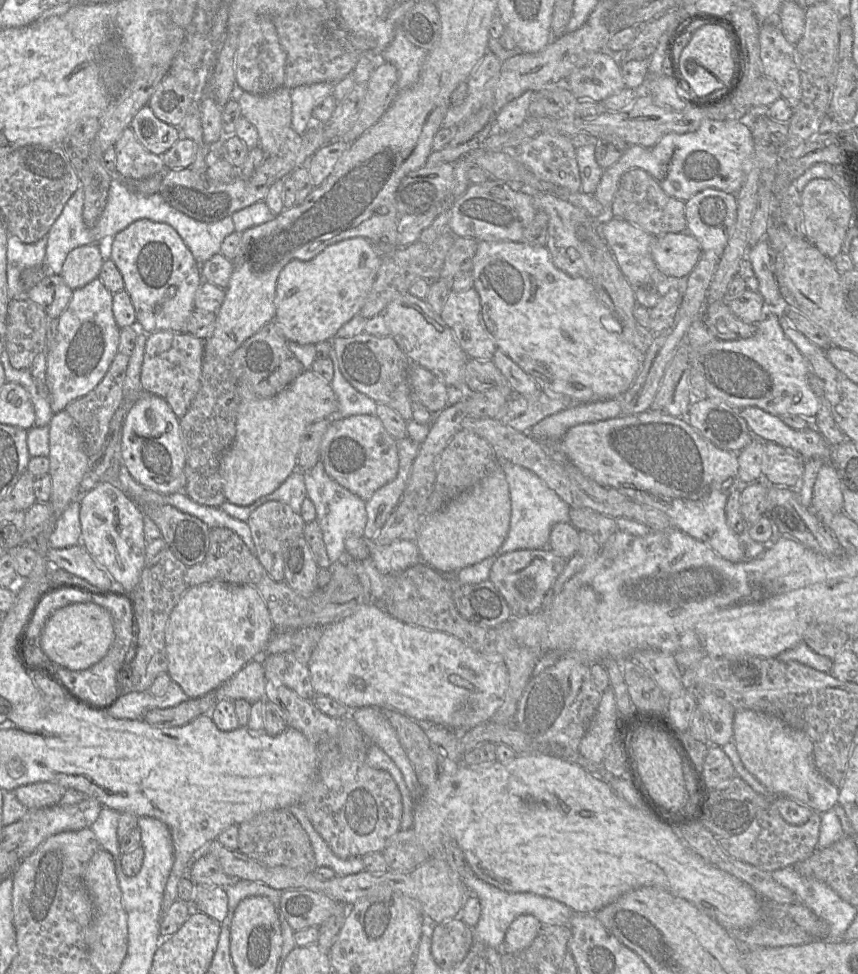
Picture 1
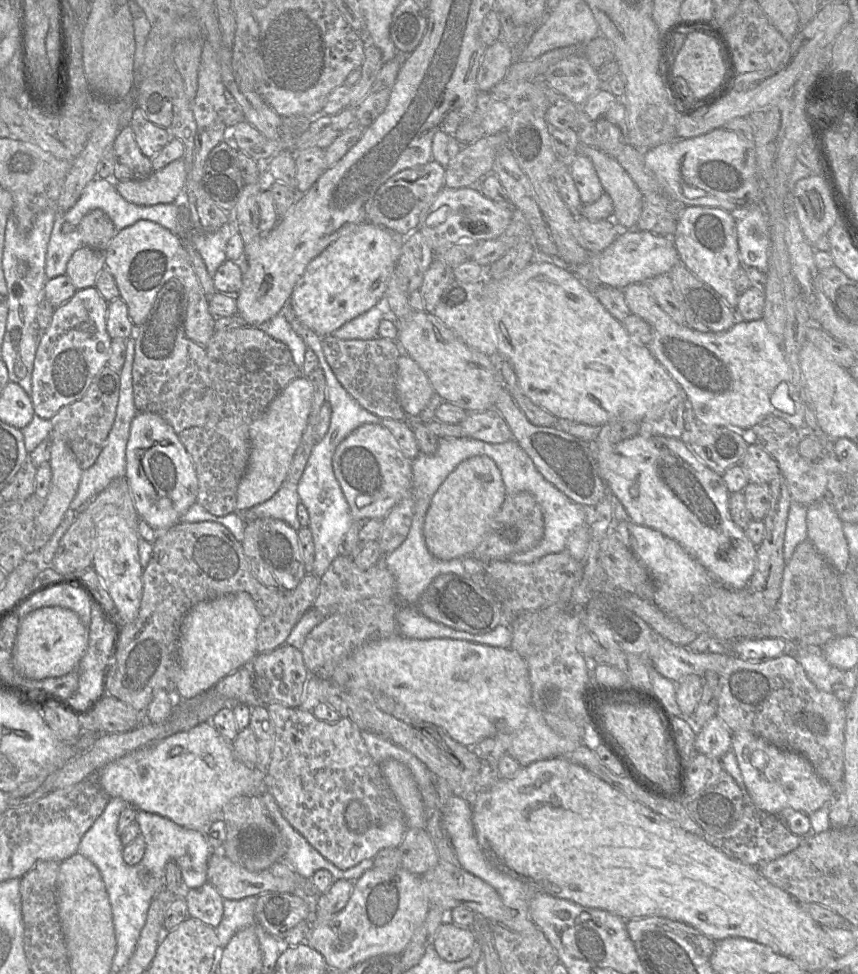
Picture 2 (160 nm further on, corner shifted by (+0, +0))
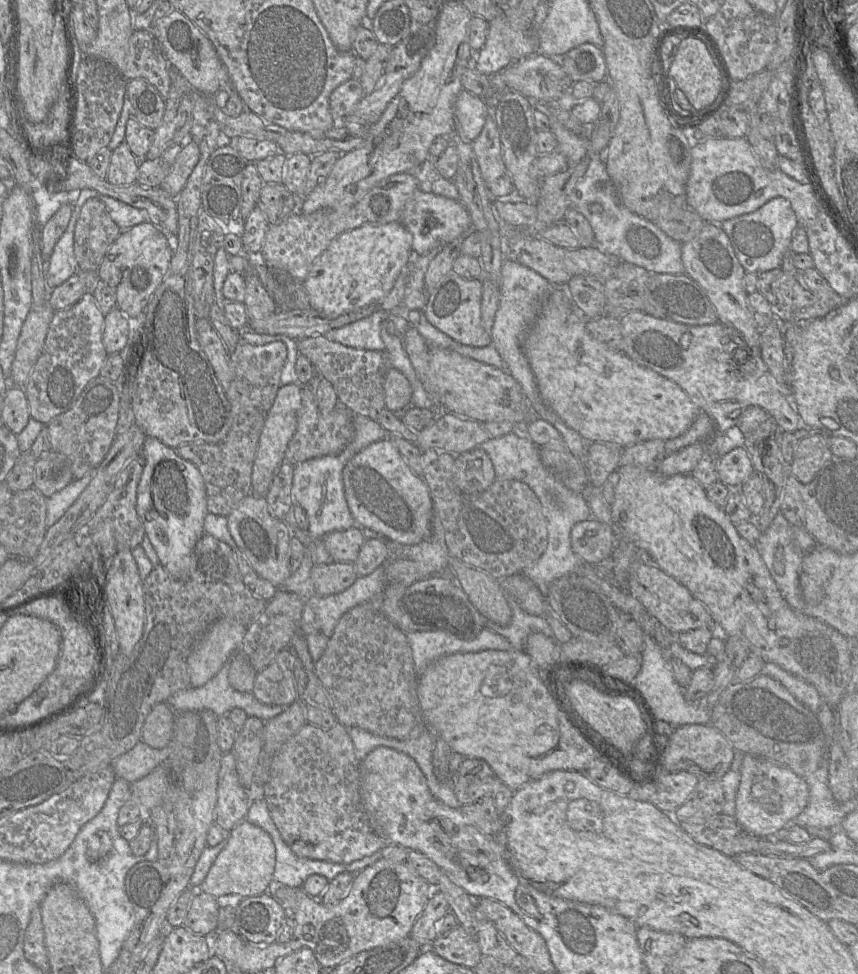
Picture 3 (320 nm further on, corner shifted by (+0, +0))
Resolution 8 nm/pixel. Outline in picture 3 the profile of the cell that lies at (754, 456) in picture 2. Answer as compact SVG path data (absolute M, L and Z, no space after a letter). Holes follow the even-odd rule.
M737 447L721 456L716 465L718 481L733 489L740 489L754 473L751 460L744 447Z

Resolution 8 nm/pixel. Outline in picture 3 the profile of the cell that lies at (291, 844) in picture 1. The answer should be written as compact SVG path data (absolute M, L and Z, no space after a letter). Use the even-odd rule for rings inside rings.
M245 819L228 833L226 846L216 857L197 891L215 898L231 894L249 898L264 894L273 888L275 858L275 846L271 837L263 829Z

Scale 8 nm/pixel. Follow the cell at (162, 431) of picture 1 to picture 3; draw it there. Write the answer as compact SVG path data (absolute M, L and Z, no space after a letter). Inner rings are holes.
M147 437L141 453L145 459L145 466L137 488L137 514L157 553L160 564L173 578L189 579L193 570L194 548L205 533L204 519L209 513L205 481L195 464L180 457L176 449L165 445L157 438Z

